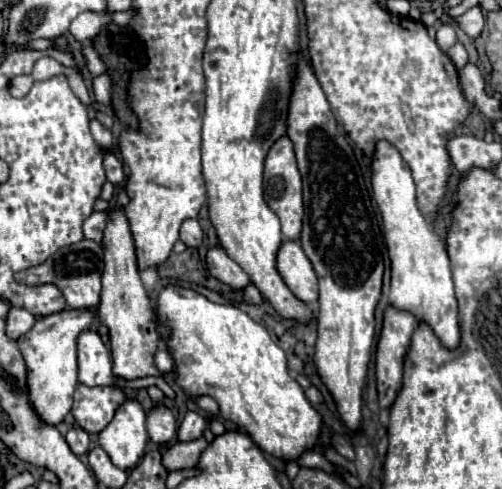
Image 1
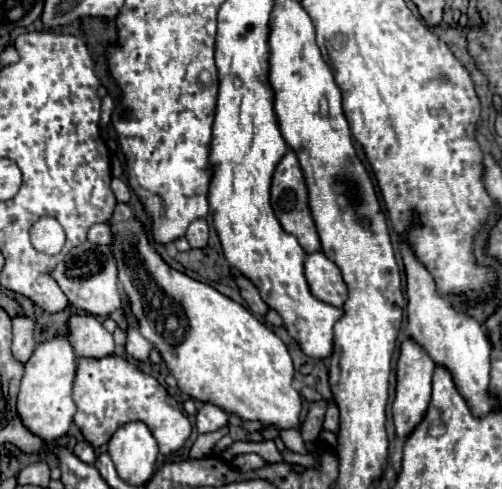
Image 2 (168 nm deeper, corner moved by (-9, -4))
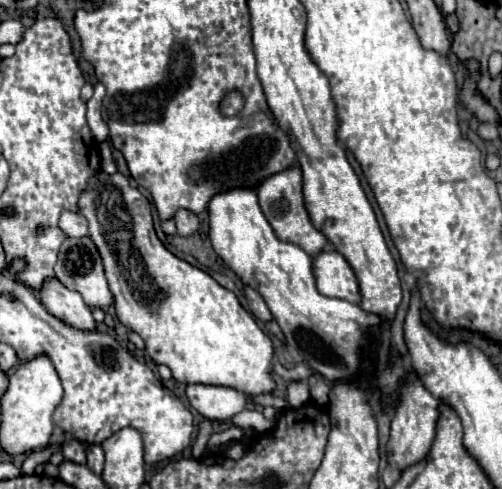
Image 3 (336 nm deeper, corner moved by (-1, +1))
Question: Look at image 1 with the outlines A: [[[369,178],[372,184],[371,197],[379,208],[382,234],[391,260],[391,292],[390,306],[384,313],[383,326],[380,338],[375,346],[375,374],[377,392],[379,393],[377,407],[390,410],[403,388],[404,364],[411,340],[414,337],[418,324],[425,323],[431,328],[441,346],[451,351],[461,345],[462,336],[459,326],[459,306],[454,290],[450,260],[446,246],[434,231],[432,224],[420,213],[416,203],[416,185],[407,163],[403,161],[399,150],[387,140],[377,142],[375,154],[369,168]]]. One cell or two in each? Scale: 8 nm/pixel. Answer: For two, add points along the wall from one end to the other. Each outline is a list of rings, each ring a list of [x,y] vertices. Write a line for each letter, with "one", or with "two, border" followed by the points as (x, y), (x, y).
A: two, border (390, 306), (399, 310), (407, 310), (418, 323)

